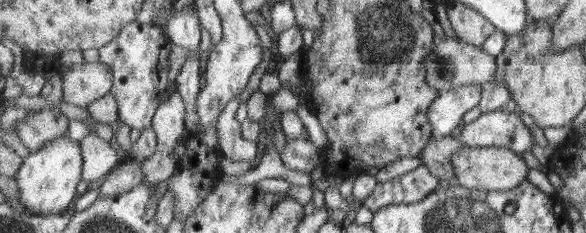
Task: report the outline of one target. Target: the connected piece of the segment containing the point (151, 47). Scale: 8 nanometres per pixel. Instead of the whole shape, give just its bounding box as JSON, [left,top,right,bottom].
[99,21,178,131]

